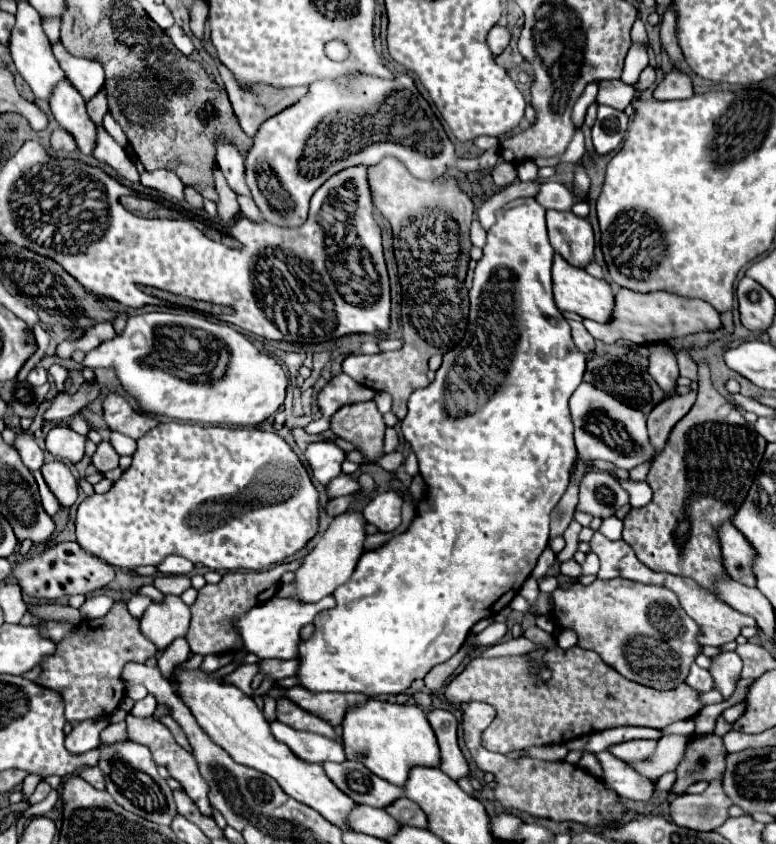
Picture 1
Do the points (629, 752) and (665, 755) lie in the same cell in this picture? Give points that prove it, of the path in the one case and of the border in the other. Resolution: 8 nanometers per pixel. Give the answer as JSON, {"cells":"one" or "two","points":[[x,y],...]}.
{"cells":"two","points":[[633,765],[633,763],[635,762],[650,760],[650,758],[655,754],[655,749],[657,749],[658,741]]}

